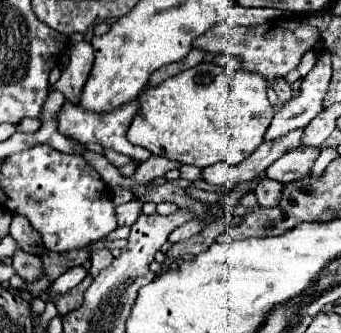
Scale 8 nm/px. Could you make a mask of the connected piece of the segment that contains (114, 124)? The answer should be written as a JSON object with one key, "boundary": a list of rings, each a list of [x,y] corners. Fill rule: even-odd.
{"boundary":[[[138,98],[132,100],[130,104],[122,104],[122,106],[116,108],[114,112],[102,112],[102,114],[84,110],[84,108],[80,108],[80,106],[68,102],[68,104],[64,104],[64,106],[60,108],[60,112],[58,112],[58,132],[64,134],[66,138],[72,138],[72,140],[80,142],[80,144],[98,142],[100,146],[112,148],[112,150],[116,150],[116,152],[120,152],[120,154],[126,154],[126,156],[130,156],[130,158],[136,160],[136,162],[144,162],[144,160],[150,158],[150,152],[144,150],[144,148],[140,148],[140,146],[130,144],[128,138],[126,138],[126,132],[128,132],[128,128],[130,128],[130,122],[132,122],[132,118],[138,114],[138,110],[140,110]]]}

